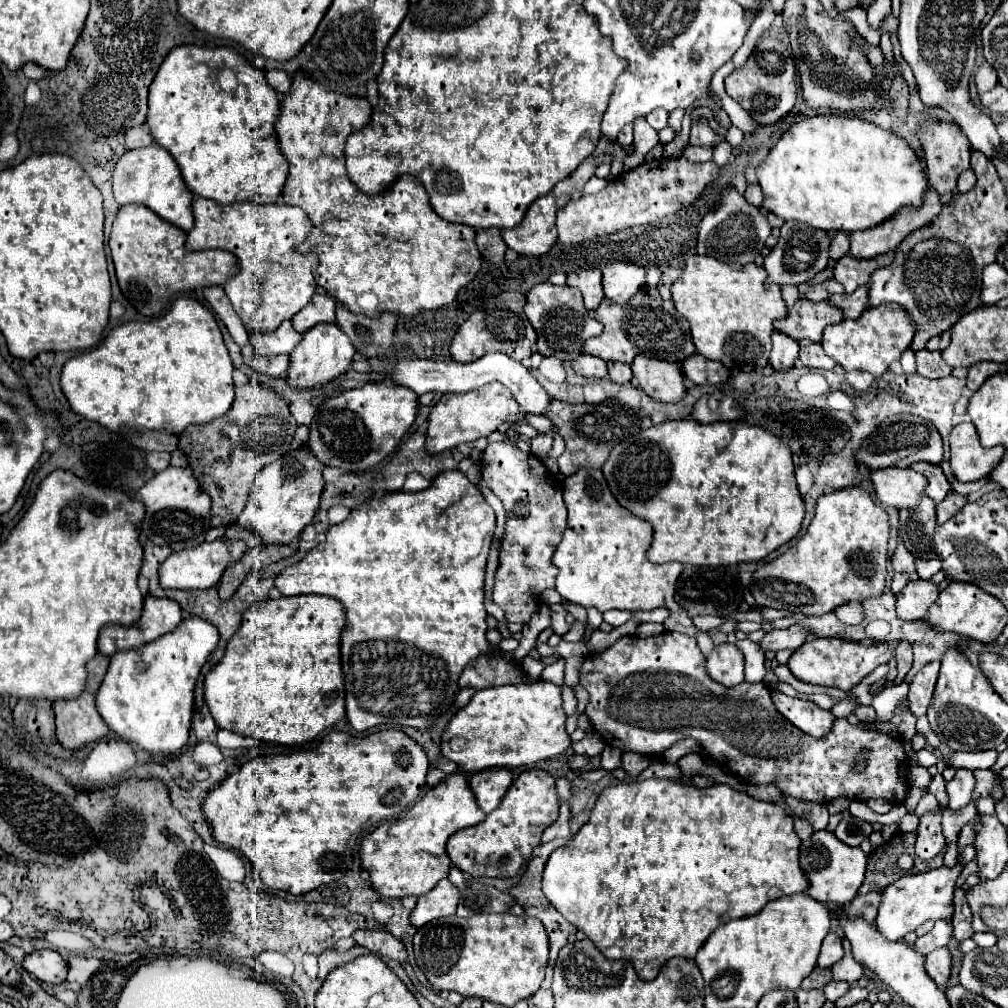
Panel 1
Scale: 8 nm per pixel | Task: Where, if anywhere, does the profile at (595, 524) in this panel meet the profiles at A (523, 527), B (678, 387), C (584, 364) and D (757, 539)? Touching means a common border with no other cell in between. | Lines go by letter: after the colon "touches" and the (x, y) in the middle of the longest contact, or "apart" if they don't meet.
A: touches (562, 535)
B: apart
C: apart
D: touches (638, 517)

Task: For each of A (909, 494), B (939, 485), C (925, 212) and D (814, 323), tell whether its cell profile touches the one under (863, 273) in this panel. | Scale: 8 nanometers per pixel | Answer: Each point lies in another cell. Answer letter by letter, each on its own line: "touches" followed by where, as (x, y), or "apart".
A: apart
B: apart
C: touches (859, 259)
D: apart

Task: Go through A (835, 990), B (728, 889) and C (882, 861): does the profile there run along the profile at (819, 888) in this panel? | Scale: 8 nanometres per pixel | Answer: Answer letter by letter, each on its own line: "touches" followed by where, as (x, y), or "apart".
A: apart
B: touches (800, 868)
C: touches (864, 874)

